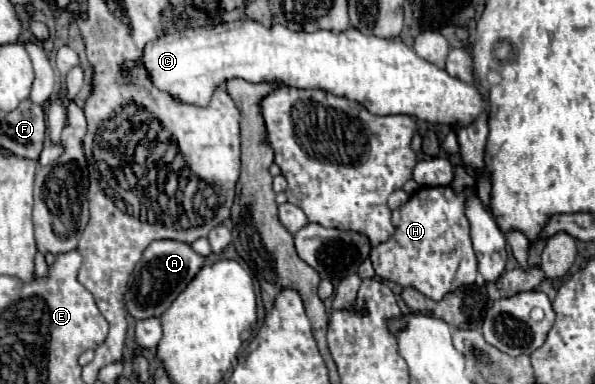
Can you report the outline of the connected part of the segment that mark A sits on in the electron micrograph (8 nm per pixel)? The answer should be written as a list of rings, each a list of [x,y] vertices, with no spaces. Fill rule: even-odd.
[[[153,241],[141,261],[135,265],[135,271],[131,273],[127,293],[125,293],[125,305],[127,311],[135,319],[147,319],[147,317],[159,317],[171,301],[185,289],[185,285],[195,277],[195,273],[203,267],[205,257],[197,255],[187,243],[181,241]]]

